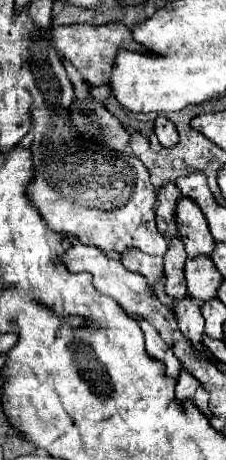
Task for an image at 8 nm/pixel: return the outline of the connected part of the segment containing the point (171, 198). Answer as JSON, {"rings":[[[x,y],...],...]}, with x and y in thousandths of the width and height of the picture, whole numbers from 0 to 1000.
{"rings":[[[739,400],[695,413],[695,491],[704,504],[739,513],[739,522],[792,517],[792,500],[774,483],[774,448],[792,439],[792,426],[801,417],[765,400]]]}

